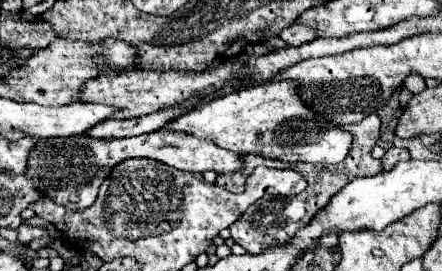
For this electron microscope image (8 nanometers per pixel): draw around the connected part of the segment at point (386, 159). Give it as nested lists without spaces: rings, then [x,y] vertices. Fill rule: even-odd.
[[[390,148],[390,150],[382,156],[384,170],[394,168],[394,164],[396,164],[398,160],[410,160],[410,152],[408,152],[406,148]]]

